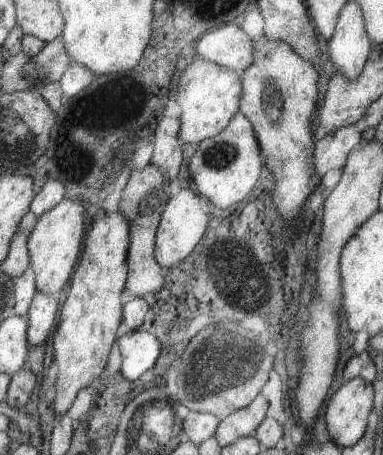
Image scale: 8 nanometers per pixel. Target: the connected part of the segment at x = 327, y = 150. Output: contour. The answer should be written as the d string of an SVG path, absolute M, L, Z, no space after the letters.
M357 124L335 130L331 134L321 134L317 140L317 148L313 150L315 174L323 178L329 170L345 168L343 166L345 158L349 158L349 154L359 148L359 140L361 138L359 138Z

